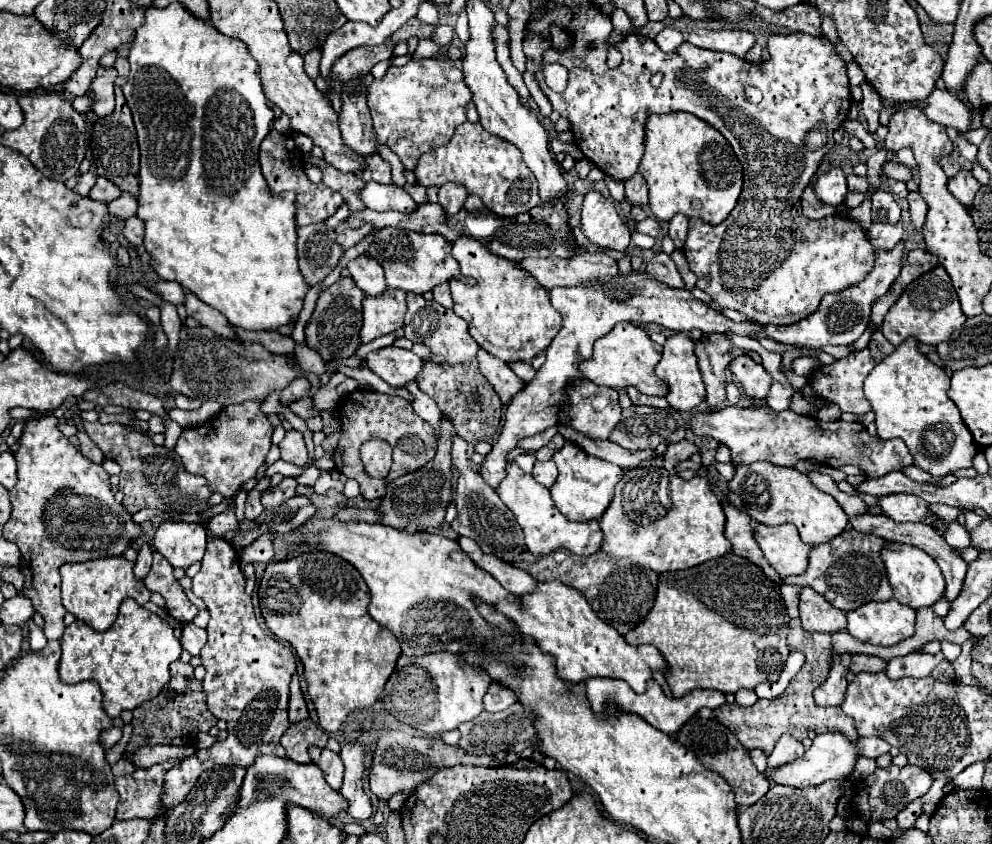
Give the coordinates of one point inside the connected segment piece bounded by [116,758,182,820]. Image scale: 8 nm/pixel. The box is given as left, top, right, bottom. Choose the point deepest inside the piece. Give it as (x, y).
(141, 793)

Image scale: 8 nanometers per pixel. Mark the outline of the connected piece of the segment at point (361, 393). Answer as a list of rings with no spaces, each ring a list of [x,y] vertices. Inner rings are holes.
[[[358,388],[352,394],[348,394],[346,398],[342,398],[342,402],[338,406],[338,416],[342,422],[340,424],[342,438],[334,450],[336,470],[346,478],[354,478],[360,484],[360,494],[368,500],[384,496],[384,482],[422,468],[436,454],[434,428],[428,422],[424,422],[420,416],[416,416],[412,410],[412,404],[404,398],[386,396],[386,394],[368,390],[368,388]],[[374,438],[388,442],[394,450],[394,464],[392,464],[386,480],[378,480],[378,478],[368,476],[364,470],[364,464],[360,462],[360,446],[368,440],[374,440]]]

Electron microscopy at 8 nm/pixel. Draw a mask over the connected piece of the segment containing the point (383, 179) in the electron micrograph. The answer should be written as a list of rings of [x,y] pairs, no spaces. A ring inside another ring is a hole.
[[[378,154],[368,156],[366,158],[366,168],[360,172],[360,178],[364,182],[374,180],[374,182],[380,182],[380,184],[388,184],[388,182],[392,182],[392,178],[390,178],[390,164],[384,162]]]

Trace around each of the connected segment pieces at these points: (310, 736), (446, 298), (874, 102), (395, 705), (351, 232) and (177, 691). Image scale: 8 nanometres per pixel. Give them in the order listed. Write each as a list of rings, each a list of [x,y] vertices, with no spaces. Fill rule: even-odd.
[[[306,718],[302,722],[290,724],[290,728],[280,738],[280,744],[286,748],[290,760],[308,764],[312,762],[308,756],[308,746],[326,746],[326,732],[316,722]]]
[[[438,284],[436,288],[432,288],[432,294],[434,294],[434,300],[446,308],[452,308],[452,296],[448,292],[448,284]]]
[[[862,86],[862,92],[864,92],[864,98],[862,98],[862,114],[866,116],[866,122],[868,122],[868,130],[870,132],[876,132],[878,130],[878,116],[880,116],[880,110],[882,110],[882,104],[880,104],[880,96],[870,88],[870,86]]]
[[[436,652],[418,658],[406,658],[404,664],[398,660],[380,700],[386,712],[390,712],[396,720],[434,736],[446,730],[456,730],[462,722],[474,720],[484,710],[482,698],[490,682],[492,678],[486,670],[460,664],[452,652]]]
[[[342,224],[336,228],[336,242],[342,246],[342,250],[352,248],[354,244],[358,244],[364,236],[368,236],[372,232],[372,228],[368,228],[368,224],[364,228],[344,228]]]
[[[176,660],[170,664],[170,674],[172,678],[164,686],[164,692],[160,692],[160,696],[148,700],[148,704],[140,704],[140,708],[134,708],[132,718],[134,732],[126,746],[126,754],[134,754],[144,746],[156,746],[156,744],[172,744],[172,746],[194,744],[200,732],[208,732],[212,726],[216,726],[218,720],[206,706],[202,682],[194,678],[194,668],[190,664]]]

